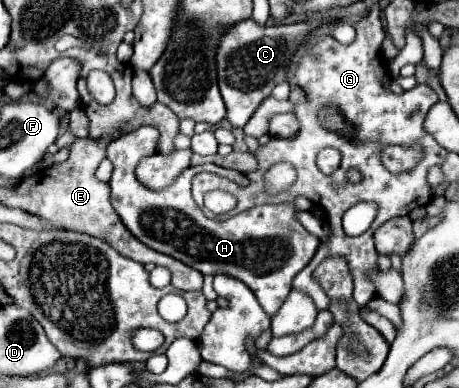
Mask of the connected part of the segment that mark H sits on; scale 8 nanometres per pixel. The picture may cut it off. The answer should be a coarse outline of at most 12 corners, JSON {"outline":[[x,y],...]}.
{"outline":[[158,130],[111,142],[110,202],[148,248],[228,274],[274,316],[320,246],[290,202],[206,218],[186,168],[162,192],[134,178]]}

